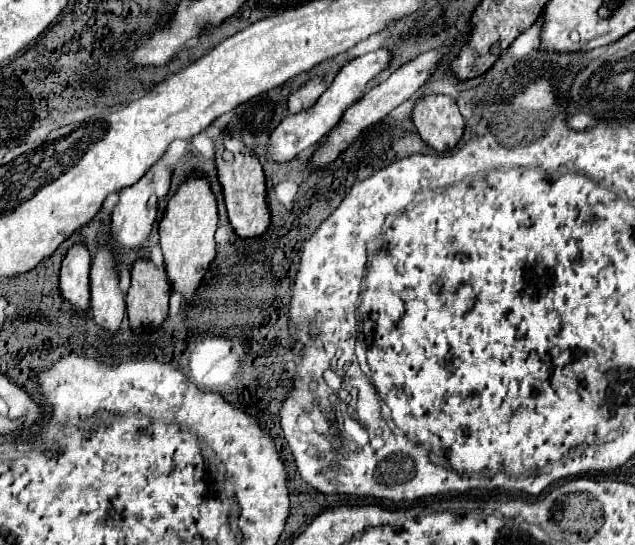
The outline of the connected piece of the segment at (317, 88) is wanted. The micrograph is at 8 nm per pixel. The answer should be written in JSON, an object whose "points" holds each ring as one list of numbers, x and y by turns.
{"points":[[321,78,309,80,303,88,299,88,295,94,289,96,289,114,303,112,303,108,311,108,315,100,327,90,327,84]]}

